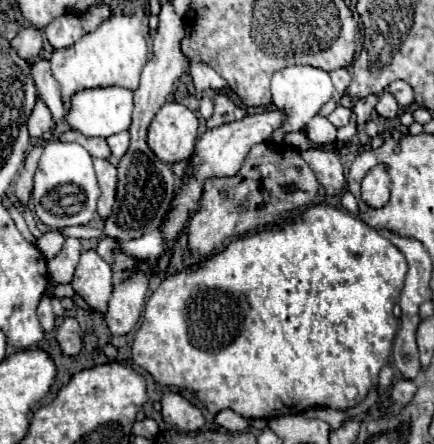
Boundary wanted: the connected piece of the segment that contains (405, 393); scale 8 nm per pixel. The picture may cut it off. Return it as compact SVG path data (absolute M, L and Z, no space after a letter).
M400 378L400 380L396 380L394 386L392 386L392 400L400 402L400 404L408 404L408 402L412 400L414 392L416 392L416 384L414 384L414 380Z

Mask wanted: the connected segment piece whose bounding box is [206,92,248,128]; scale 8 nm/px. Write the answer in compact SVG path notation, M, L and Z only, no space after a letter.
M218 92L212 98L212 102L214 102L214 112L206 120L206 128L216 128L216 126L222 126L226 122L242 120L248 114L246 108L242 104L238 104L232 94L226 94L226 92Z

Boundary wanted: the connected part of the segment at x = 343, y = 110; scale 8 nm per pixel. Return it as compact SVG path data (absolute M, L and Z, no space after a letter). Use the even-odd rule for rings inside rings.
M338 104L338 108L328 116L328 120L330 120L336 128L340 128L340 126L348 126L350 116L352 116L352 110L346 108L346 106L342 106L342 104Z

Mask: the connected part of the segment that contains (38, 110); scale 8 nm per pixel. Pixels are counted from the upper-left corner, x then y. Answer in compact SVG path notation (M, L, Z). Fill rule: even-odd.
M38 100L28 118L28 132L32 138L40 138L44 132L48 132L52 128L54 128L54 120L52 120L50 110L42 100Z

